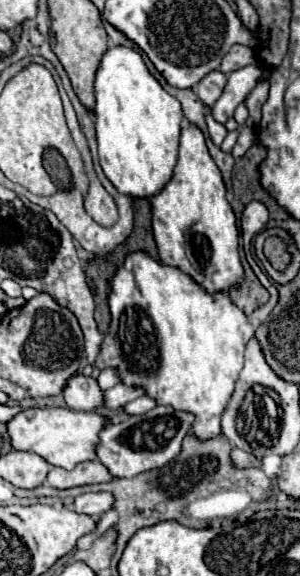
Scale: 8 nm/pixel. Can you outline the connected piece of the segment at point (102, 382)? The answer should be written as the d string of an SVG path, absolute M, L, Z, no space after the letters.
M109 367L109 369L101 371L101 375L97 377L97 381L99 381L99 387L103 391L107 391L107 389L111 389L111 387L115 387L119 383L119 375L115 375L115 371L111 371L111 367Z

